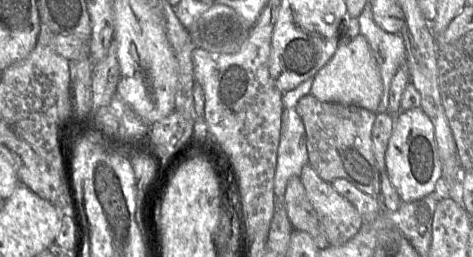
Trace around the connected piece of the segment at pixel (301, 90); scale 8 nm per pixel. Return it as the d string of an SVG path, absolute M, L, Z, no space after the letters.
M309 78L282 95L284 111L274 176L274 194L279 203L284 203L283 196L288 180L300 176L304 165L309 163L306 131L297 112L297 104L303 96L310 94L312 83L313 78Z

